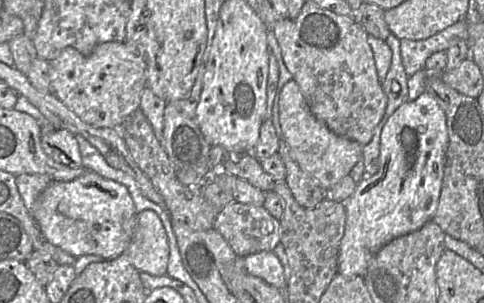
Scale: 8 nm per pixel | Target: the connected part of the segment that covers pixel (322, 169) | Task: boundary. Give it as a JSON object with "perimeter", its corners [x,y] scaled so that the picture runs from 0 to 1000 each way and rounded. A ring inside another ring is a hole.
{"perimeter":[[[607,264],[589,274],[576,314],[576,406],[601,515],[669,627],[721,578],[748,518],[740,469],[694,446],[640,366],[616,277]]]}

